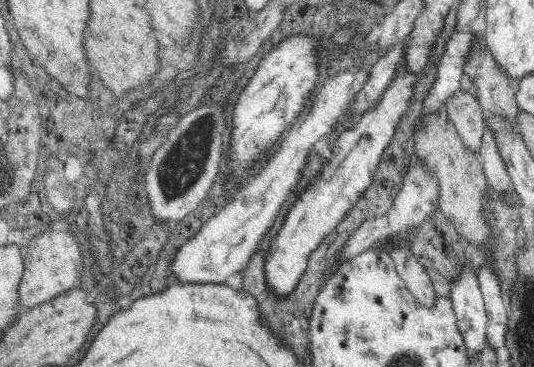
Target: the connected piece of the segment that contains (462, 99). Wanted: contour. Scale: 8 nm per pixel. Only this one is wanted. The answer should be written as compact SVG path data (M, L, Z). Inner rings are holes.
M470 90L456 91L446 103L447 117L458 132L464 145L478 155L483 139L486 112Z

